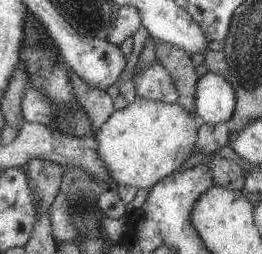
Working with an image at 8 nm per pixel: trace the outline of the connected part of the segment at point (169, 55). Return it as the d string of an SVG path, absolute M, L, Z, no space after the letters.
M158 41L155 45L156 60L169 72L178 91L177 103L193 112L195 84L197 81L191 56L170 43Z

